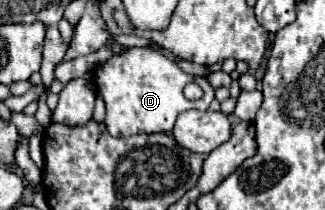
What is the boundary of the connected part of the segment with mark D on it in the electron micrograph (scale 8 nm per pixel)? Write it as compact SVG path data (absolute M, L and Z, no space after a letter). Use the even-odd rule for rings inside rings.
M128 48L120 54L110 56L104 64L94 68L96 94L106 104L106 128L112 136L132 136L132 134L156 134L172 132L174 122L180 112L190 108L206 110L214 100L214 88L206 78L196 78L186 74L176 62L160 52L148 48ZM188 82L200 82L204 98L190 102L184 98L182 88Z

